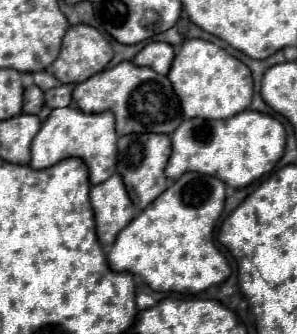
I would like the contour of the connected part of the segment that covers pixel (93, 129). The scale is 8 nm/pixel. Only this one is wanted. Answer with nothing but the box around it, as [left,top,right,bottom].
[32,106,118,184]

